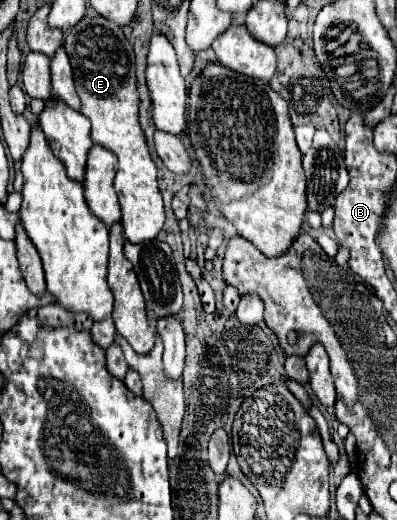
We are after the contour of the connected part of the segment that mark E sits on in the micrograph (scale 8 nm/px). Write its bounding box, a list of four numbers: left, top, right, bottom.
[64,17,164,243]

